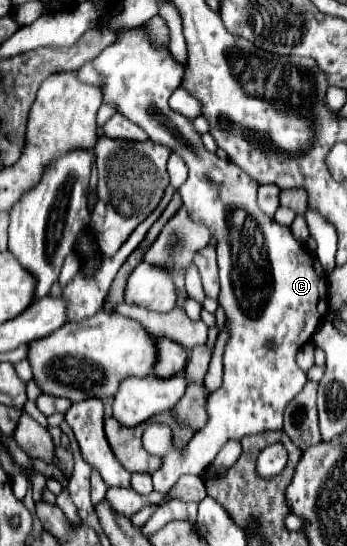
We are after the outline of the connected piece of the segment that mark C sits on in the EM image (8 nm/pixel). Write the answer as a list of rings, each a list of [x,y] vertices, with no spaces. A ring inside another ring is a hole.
[[[126,31],[118,35],[118,41],[104,49],[94,61],[94,69],[102,77],[102,101],[116,105],[116,111],[122,117],[128,117],[132,123],[140,125],[148,137],[160,145],[168,145],[172,153],[180,155],[188,165],[188,179],[178,189],[182,195],[182,203],[188,209],[194,221],[202,221],[208,225],[210,233],[218,239],[218,269],[220,269],[220,297],[218,303],[224,307],[226,317],[230,319],[230,341],[224,351],[224,383],[218,391],[214,391],[206,401],[208,421],[206,425],[192,437],[186,447],[175,448],[172,441],[172,431],[166,425],[150,425],[144,431],[144,447],[160,455],[164,459],[162,467],[152,475],[154,491],[168,493],[170,487],[178,481],[180,475],[200,475],[208,461],[216,457],[224,443],[232,439],[242,439],[244,435],[260,433],[260,431],[282,431],[284,427],[284,409],[294,399],[296,393],[306,383],[306,373],[296,365],[296,351],[312,341],[314,333],[322,325],[320,321],[328,313],[328,285],[326,279],[322,281],[322,265],[316,261],[316,255],[304,251],[304,247],[294,239],[290,227],[276,225],[270,217],[266,217],[256,205],[256,189],[258,183],[236,167],[230,159],[220,159],[216,153],[210,153],[204,143],[202,135],[194,129],[194,123],[172,111],[168,99],[172,91],[180,85],[182,67],[172,59],[166,49],[156,49],[150,45],[148,35],[144,31]]]

